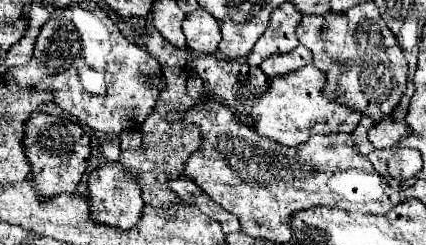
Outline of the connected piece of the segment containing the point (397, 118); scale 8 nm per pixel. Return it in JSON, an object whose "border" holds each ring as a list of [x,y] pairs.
{"border":[[[400,103],[388,117],[384,117],[380,123],[376,123],[368,131],[368,139],[376,149],[390,149],[394,147],[396,141],[406,137],[410,133],[406,125],[406,113],[408,113],[408,103]]]}

